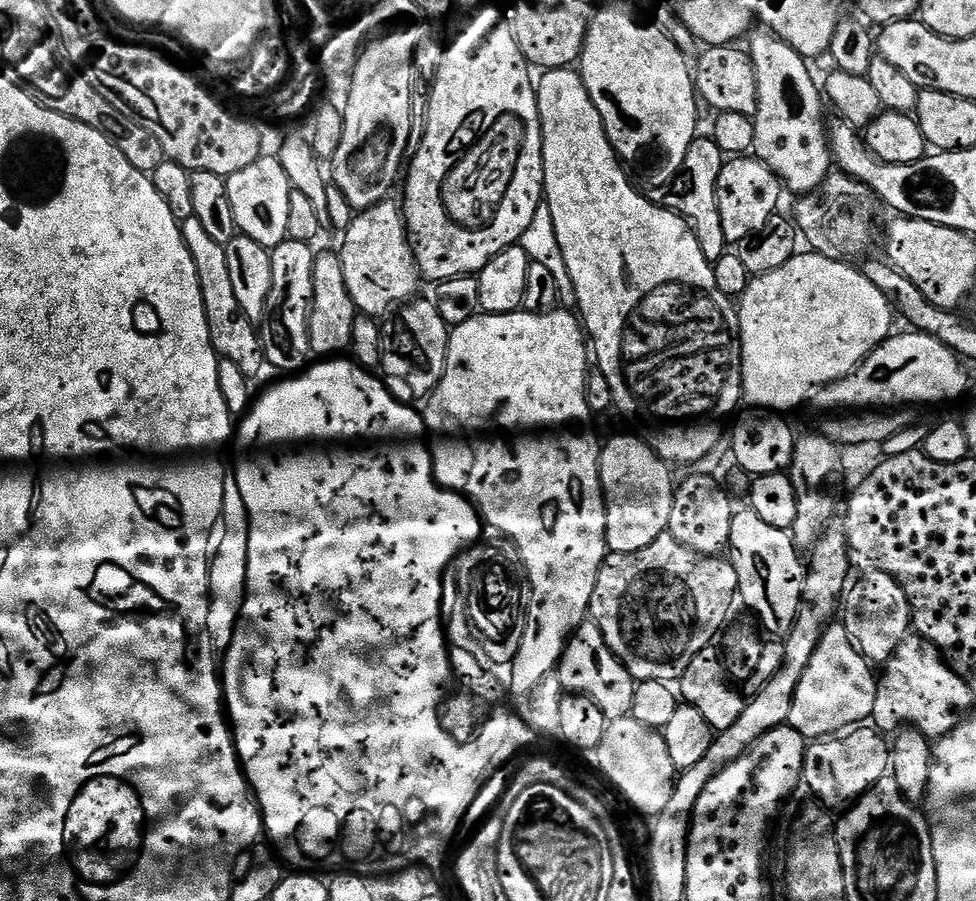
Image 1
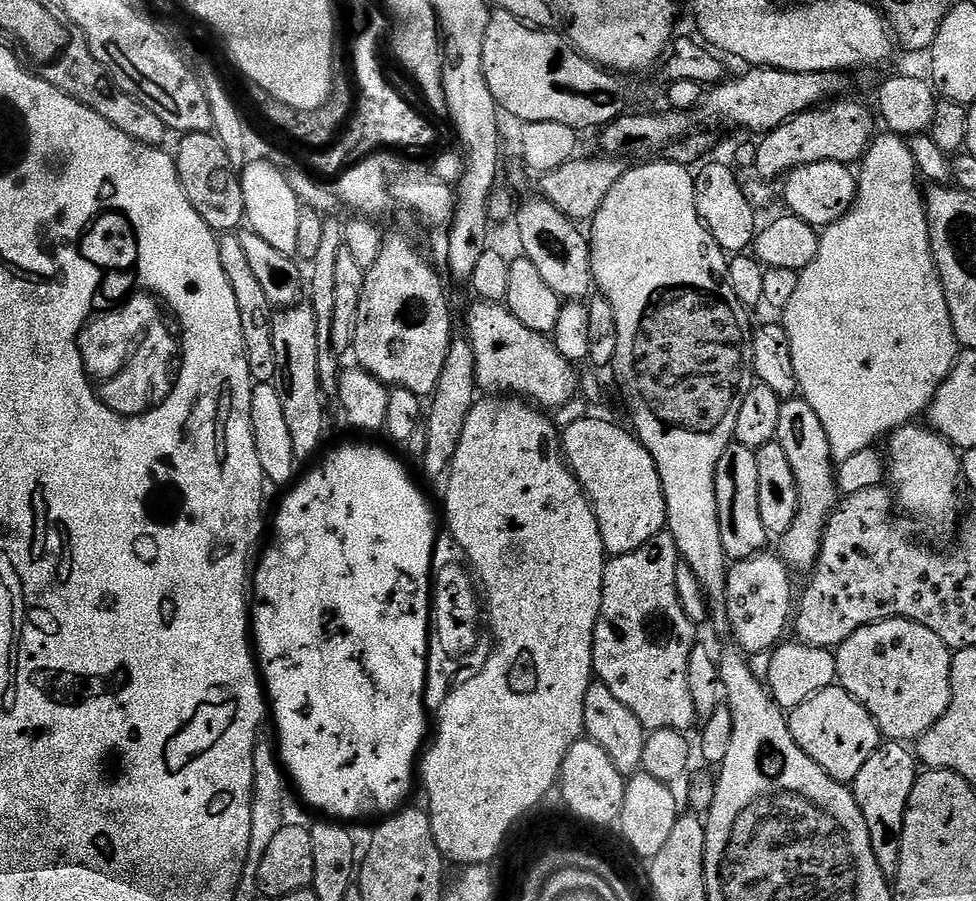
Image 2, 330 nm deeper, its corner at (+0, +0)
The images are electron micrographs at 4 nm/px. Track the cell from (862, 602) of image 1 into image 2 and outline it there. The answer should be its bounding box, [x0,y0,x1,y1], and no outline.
[835,620,953,742]

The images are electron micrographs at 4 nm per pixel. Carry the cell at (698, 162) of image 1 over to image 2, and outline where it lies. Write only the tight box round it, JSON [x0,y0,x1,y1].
[694,164,758,254]

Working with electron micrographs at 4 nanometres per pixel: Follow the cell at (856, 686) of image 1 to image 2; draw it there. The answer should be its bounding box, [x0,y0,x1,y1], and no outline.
[776,398,838,573]

